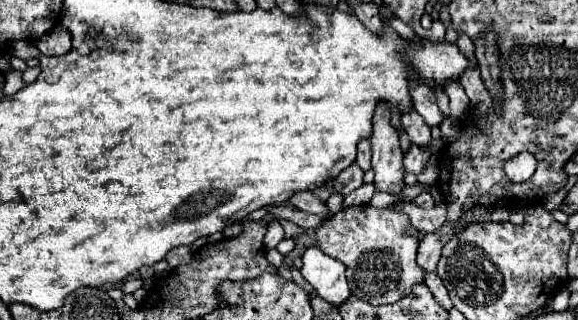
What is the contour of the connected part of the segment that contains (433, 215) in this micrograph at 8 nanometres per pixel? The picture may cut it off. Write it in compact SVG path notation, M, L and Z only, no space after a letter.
M400 200L400 202L396 202L396 206L400 210L404 210L406 214L410 214L410 222L420 232L436 232L446 222L446 214L448 214L446 204L440 204L440 206L434 206L434 208L426 210L426 208L412 206L410 200Z

